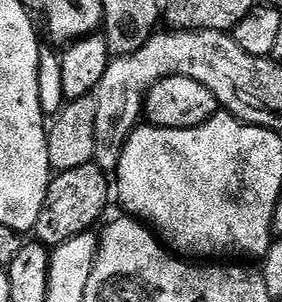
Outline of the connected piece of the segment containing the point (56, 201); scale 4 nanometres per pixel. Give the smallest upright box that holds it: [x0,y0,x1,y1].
[35,161,110,249]

